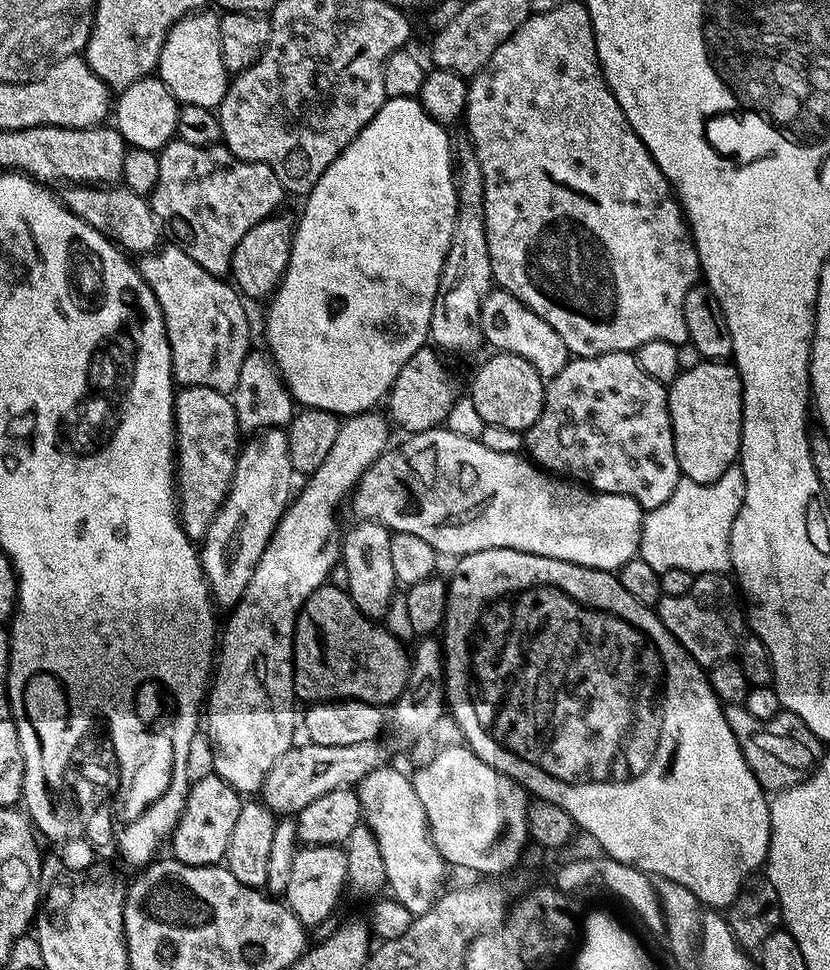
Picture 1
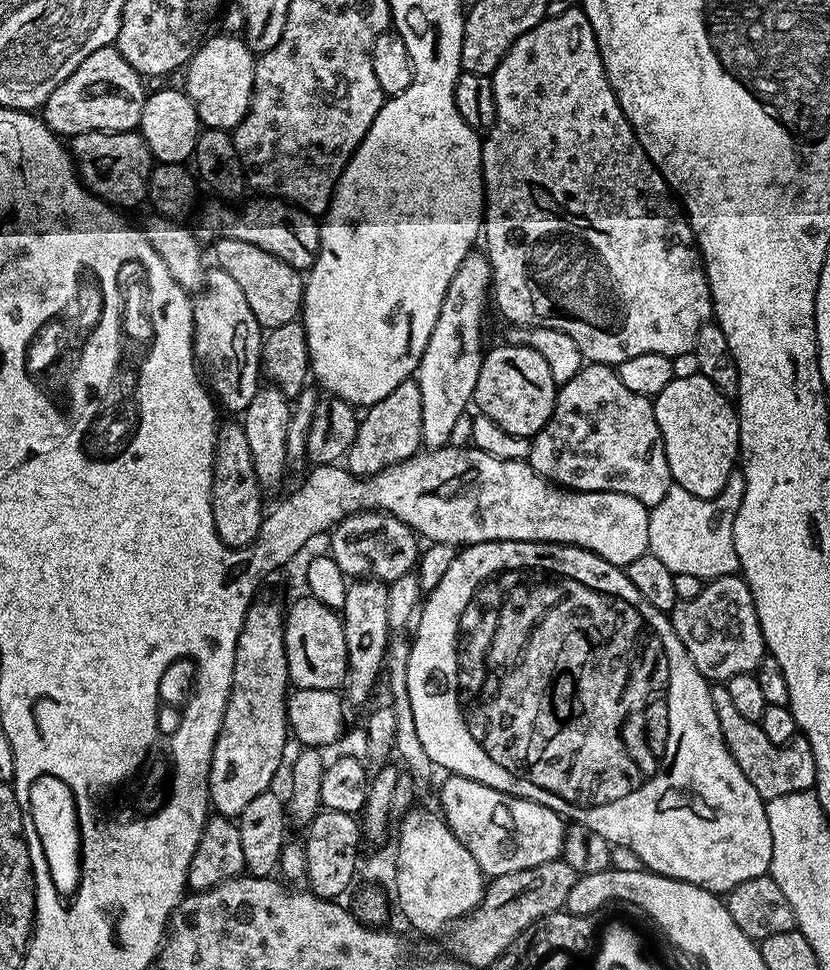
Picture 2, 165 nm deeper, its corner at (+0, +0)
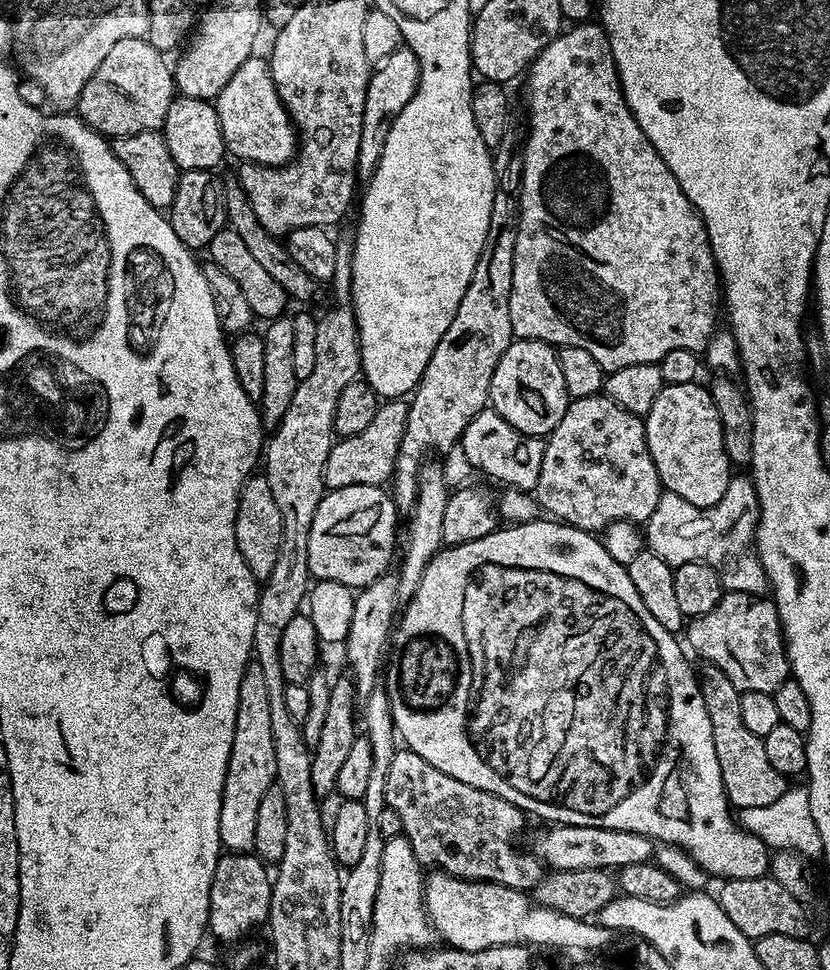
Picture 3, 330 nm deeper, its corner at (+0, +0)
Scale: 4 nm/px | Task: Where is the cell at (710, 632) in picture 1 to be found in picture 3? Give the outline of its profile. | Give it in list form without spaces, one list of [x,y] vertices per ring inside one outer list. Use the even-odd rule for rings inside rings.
[[[725,591],[724,597],[710,610],[710,614],[691,617],[686,624],[688,632],[687,647],[697,652],[705,664],[718,666],[734,682],[741,692],[775,692],[782,682],[789,679],[790,665],[788,663],[788,645],[784,643],[784,629],[780,626],[780,615],[776,609],[775,600],[767,595],[755,596],[745,592]]]

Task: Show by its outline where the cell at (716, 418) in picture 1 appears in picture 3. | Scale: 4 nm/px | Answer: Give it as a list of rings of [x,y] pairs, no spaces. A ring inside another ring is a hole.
[[[665,384],[643,421],[650,458],[654,458],[661,485],[678,498],[686,498],[690,506],[709,508],[722,502],[734,468],[722,446],[722,422],[714,398],[702,384]]]

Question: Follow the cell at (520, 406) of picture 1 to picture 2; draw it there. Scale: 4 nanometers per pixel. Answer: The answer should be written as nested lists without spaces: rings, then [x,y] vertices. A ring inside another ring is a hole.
[[[501,343],[501,348],[489,347],[484,354],[484,361],[478,370],[478,382],[472,395],[479,415],[490,418],[515,436],[536,436],[546,426],[556,405],[558,386],[546,358],[538,350],[521,344]]]

